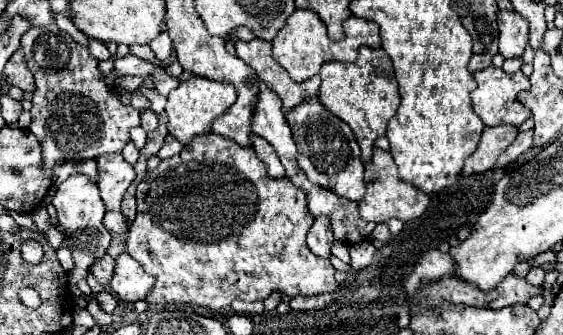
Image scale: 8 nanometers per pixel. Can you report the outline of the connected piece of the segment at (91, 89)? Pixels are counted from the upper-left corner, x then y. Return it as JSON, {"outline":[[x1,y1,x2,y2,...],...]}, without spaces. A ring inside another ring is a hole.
{"outline":[[52,22,48,26,32,26,22,36,22,50,36,80,30,110,32,124,28,128,40,140,44,174,56,182,54,166,62,162,82,162,100,154,122,152,130,142,130,128,140,126,140,112,132,104,124,106,118,94,106,86,98,60,88,48]]}

